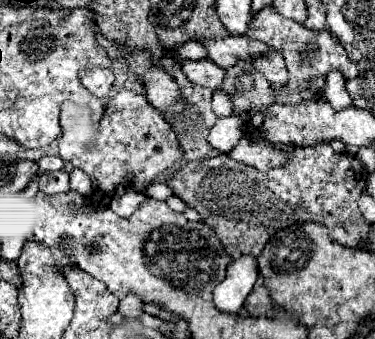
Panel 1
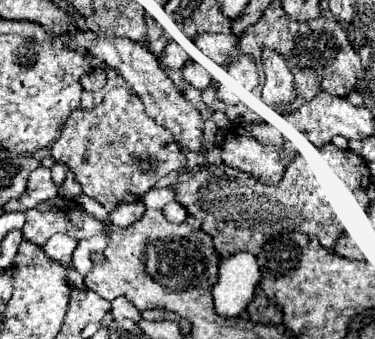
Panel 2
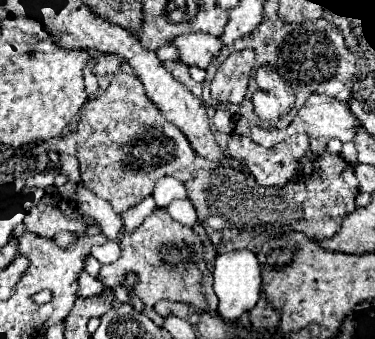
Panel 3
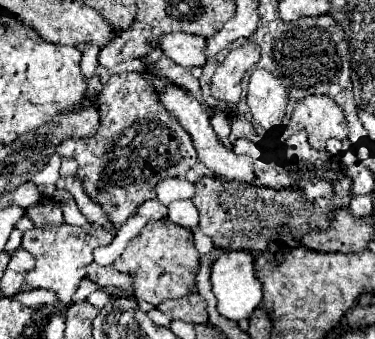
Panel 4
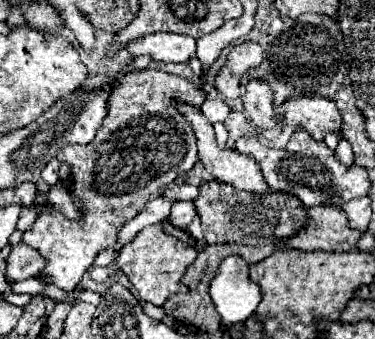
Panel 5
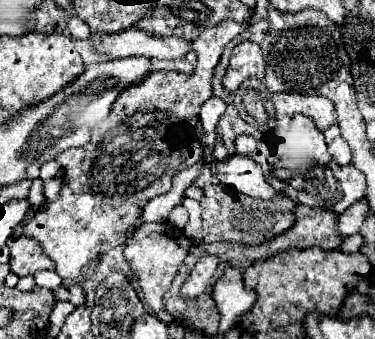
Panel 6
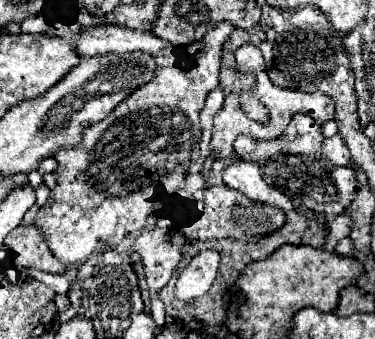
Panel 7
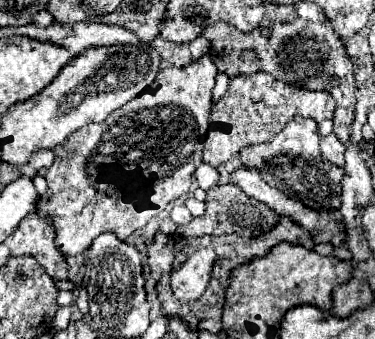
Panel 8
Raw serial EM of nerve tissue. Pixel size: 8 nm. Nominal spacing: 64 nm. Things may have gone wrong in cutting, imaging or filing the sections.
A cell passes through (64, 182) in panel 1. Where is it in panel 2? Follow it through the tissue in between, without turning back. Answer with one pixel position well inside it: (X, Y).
(42, 185)

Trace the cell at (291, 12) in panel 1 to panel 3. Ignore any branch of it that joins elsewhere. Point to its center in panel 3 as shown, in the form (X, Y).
(299, 1)

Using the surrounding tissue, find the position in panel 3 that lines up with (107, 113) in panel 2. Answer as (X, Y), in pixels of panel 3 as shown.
(114, 106)

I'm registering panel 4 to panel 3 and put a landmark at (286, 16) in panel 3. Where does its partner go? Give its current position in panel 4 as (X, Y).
(286, 16)

